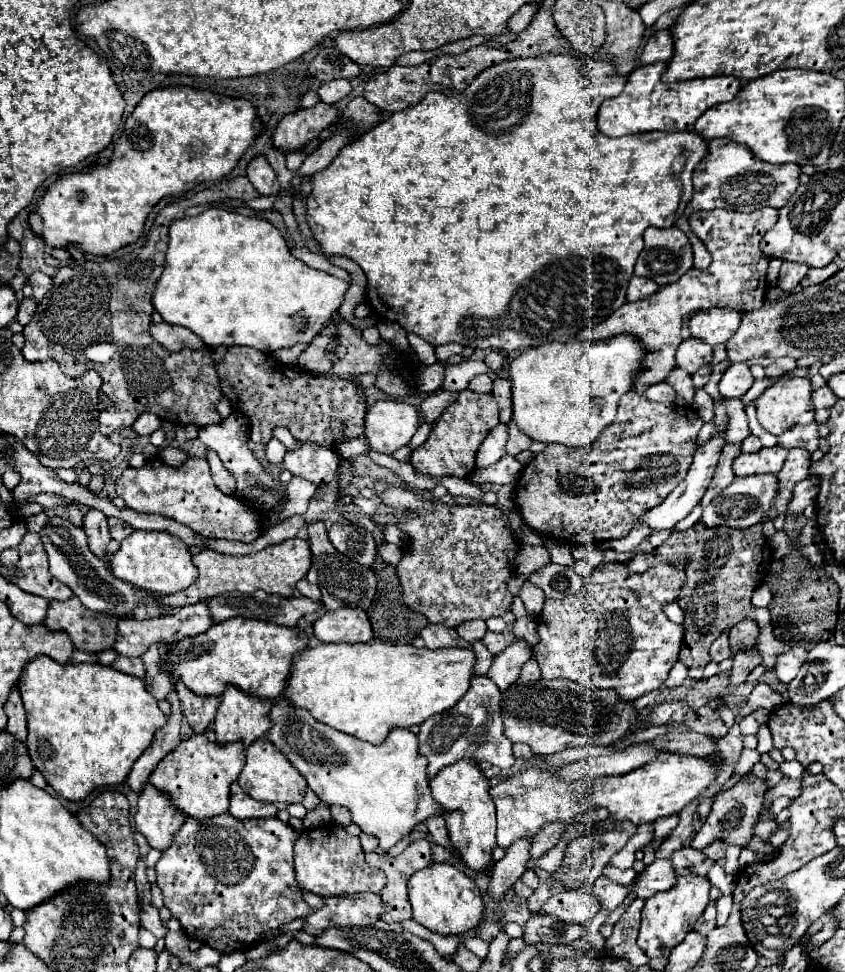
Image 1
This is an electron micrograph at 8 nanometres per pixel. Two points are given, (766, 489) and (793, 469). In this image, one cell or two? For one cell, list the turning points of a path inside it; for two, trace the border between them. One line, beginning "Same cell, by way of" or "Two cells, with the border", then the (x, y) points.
Two cells, with the border (763, 521), (763, 519), (767, 516), (768, 510), (771, 510), (774, 498), (778, 493), (777, 475)

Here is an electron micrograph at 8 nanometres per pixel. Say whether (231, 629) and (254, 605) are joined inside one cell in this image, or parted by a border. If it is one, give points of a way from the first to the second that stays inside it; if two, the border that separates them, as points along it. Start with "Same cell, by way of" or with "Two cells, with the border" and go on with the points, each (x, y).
Two cells, with the border (215, 623), (225, 622), (230, 618), (244, 617), (249, 619), (265, 620), (266, 622), (273, 622), (274, 624), (279, 624), (288, 628), (297, 627)

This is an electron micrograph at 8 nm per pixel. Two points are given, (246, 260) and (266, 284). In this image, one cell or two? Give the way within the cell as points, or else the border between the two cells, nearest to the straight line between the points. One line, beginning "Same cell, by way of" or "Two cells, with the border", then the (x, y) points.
Same cell, by way of (258, 271)

